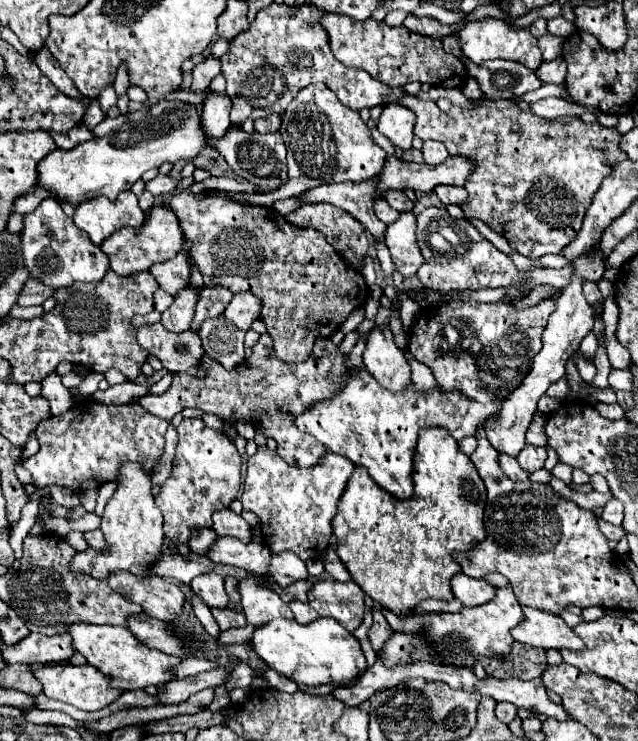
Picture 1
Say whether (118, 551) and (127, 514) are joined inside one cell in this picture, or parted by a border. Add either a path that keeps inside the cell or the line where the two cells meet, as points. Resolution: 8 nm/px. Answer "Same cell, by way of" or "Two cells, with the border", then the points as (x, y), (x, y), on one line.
Same cell, by way of (128, 531)

